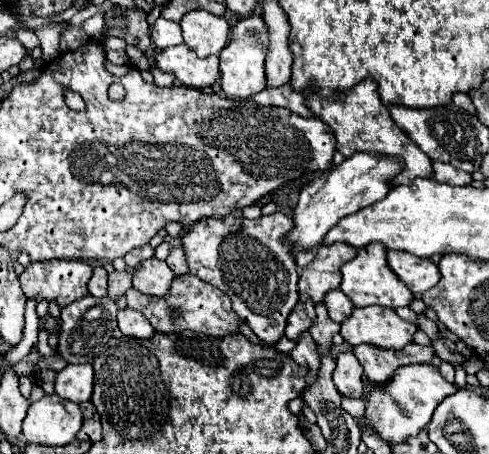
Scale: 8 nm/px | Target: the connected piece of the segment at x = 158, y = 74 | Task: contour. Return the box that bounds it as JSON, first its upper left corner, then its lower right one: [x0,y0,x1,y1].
[150,66,174,86]

